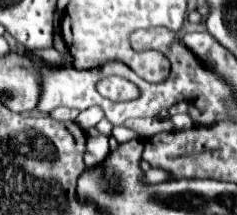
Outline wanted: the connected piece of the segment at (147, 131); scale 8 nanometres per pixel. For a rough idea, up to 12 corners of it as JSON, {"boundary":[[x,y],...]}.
{"boundary":[[141,117],[125,121],[125,127],[141,137],[173,131],[171,119]]}

